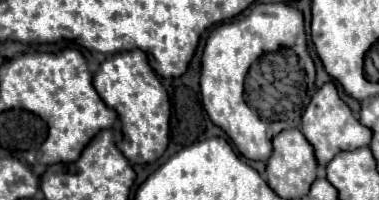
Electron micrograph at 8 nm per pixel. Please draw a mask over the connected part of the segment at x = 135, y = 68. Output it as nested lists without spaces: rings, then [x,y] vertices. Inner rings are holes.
[[[133,49],[109,57],[95,73],[93,87],[103,103],[115,109],[119,115],[123,131],[123,141],[119,145],[121,153],[131,163],[151,163],[159,159],[169,143],[171,105],[165,87],[159,83],[157,75],[147,63],[147,55],[141,49]]]

